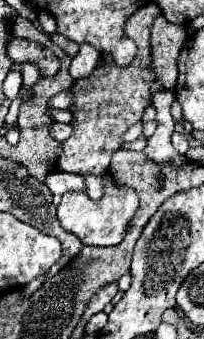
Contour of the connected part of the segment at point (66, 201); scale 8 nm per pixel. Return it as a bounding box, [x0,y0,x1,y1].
[58,175,138,247]

